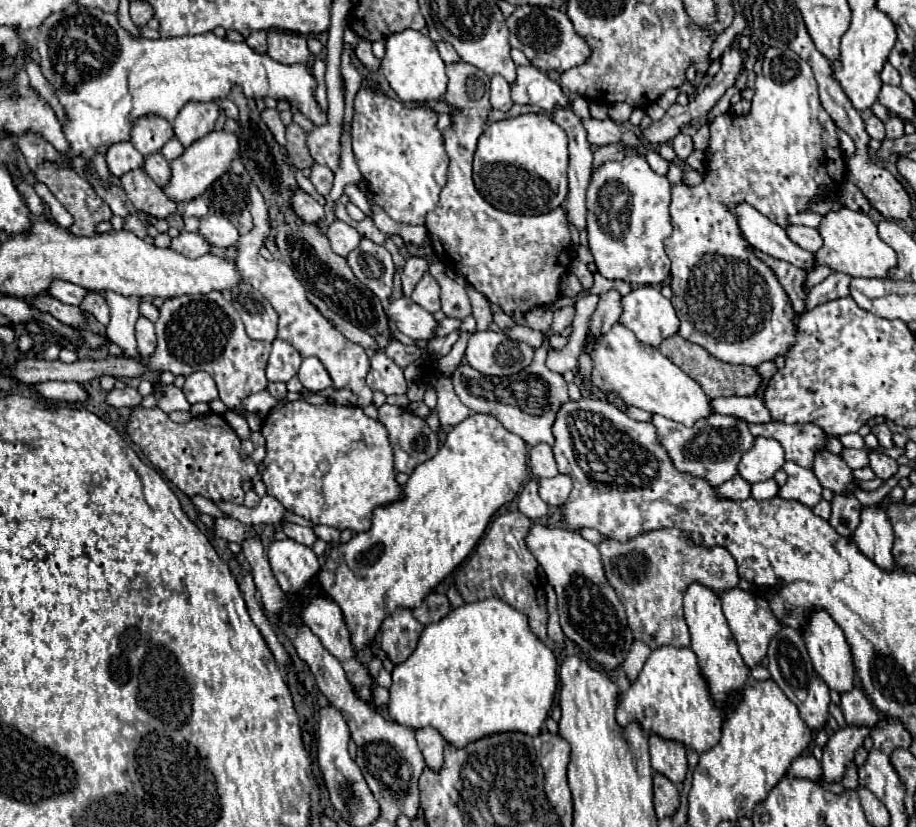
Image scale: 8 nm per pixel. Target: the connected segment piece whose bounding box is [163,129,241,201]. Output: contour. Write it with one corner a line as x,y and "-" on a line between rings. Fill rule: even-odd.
211,131
209,135
201,137
199,141
195,141
191,147
185,149
185,153
181,157
177,157
175,161
171,161
171,181
169,185
163,189
167,197
175,199
175,201
191,201
195,197
199,197
201,193
205,193
205,189
217,181
221,175
225,175
231,169
231,161
239,159
241,151
239,151
239,137
237,133
231,131

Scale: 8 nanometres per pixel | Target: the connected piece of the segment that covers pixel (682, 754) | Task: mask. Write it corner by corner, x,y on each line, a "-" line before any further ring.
649,733
649,755
651,755
651,767
669,777
675,785
679,785
685,779
687,749
683,743

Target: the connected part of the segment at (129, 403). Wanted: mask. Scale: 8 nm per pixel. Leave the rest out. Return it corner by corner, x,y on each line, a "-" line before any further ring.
125,387
125,389
113,389
109,395
107,395
107,403
113,405
113,407
139,407
139,403
143,401
141,393
133,387

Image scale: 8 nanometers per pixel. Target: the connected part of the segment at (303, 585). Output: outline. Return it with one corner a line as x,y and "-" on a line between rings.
293,539
273,541
267,547
267,557
273,575
285,593
293,593
293,589
305,589
305,593
309,593
307,581
321,567
311,547

